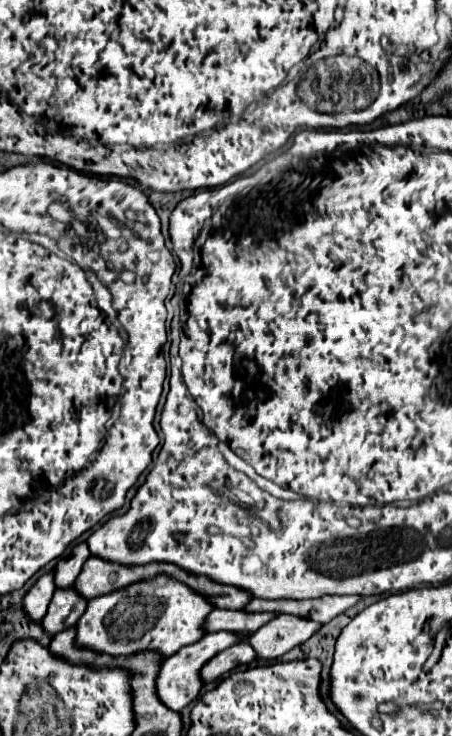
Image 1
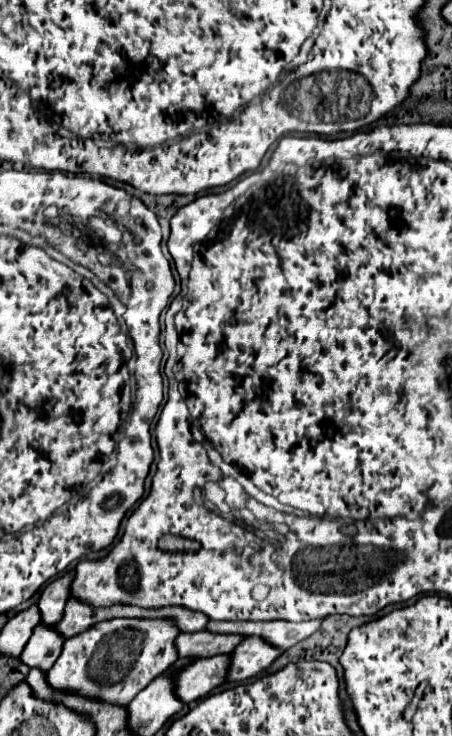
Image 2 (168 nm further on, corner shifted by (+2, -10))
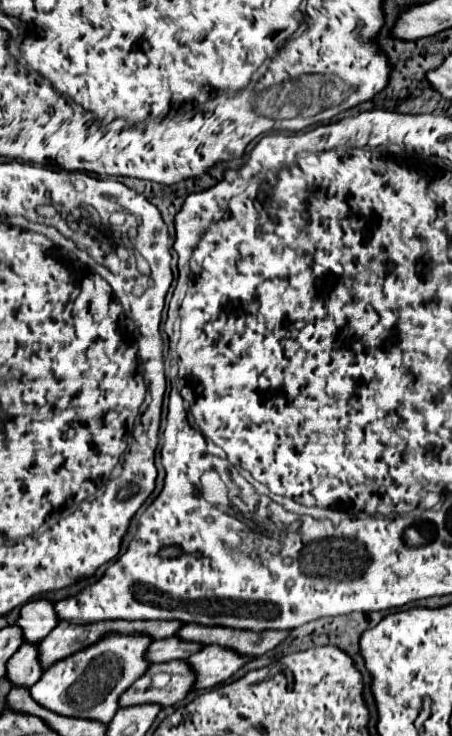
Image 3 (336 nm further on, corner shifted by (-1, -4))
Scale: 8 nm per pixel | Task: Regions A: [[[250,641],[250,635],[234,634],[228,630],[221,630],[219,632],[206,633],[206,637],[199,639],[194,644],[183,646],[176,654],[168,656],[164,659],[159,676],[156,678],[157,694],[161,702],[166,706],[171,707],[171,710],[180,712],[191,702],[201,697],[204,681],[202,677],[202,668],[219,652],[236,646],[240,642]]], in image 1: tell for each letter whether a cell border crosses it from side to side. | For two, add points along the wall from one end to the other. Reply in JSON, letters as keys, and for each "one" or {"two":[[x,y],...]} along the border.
{"A":"one"}

